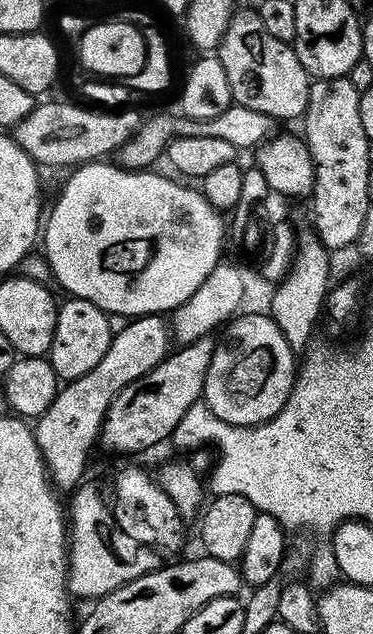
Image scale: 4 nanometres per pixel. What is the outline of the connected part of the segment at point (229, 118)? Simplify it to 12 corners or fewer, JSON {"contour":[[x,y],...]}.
{"contour":[[232,103],[212,120],[144,119],[117,153],[147,170],[177,136],[254,149],[276,131],[269,114]]}

